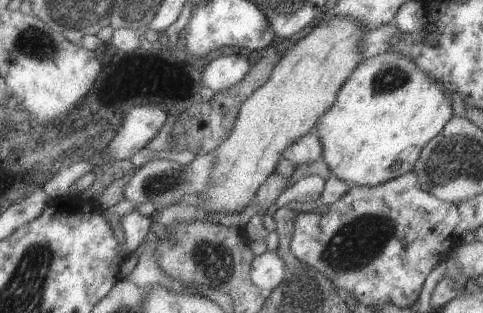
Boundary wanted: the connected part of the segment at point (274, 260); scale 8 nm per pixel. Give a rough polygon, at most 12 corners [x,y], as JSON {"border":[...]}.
{"border":[[276,251],[255,255],[251,282],[272,291],[285,276]]}

